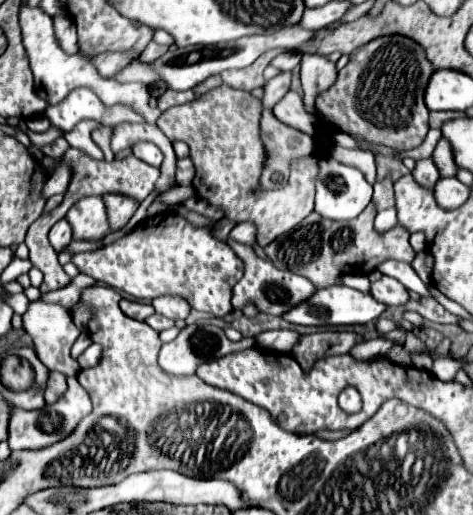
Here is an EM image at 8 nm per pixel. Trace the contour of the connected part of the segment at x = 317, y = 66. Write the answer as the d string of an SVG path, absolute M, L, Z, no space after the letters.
M303 55L301 83L303 83L303 103L307 113L315 111L317 95L327 91L335 81L337 81L335 63L327 61L323 55Z

